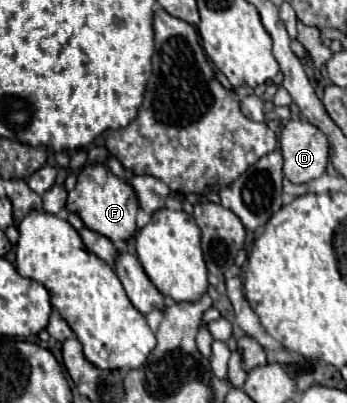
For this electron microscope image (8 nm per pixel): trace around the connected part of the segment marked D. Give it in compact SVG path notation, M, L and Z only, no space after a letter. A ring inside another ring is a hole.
M289 121L279 137L283 175L291 183L309 183L325 173L329 143L321 129L309 121Z

